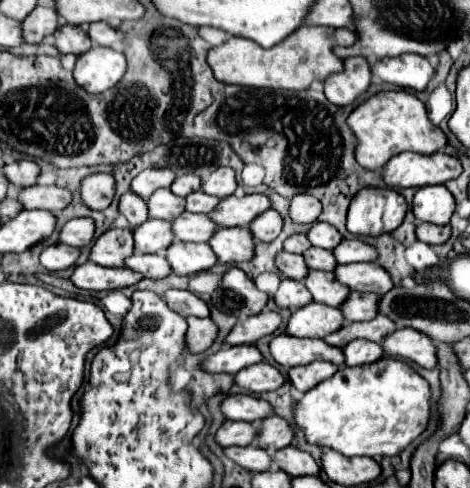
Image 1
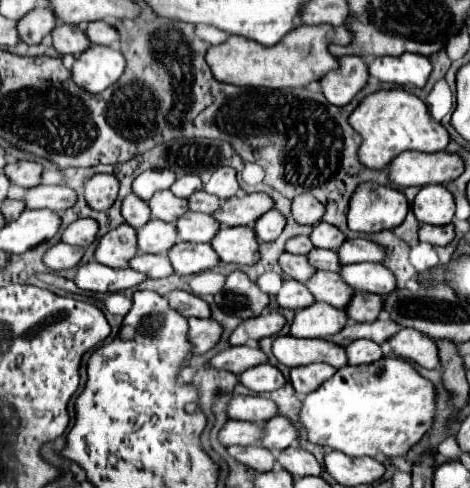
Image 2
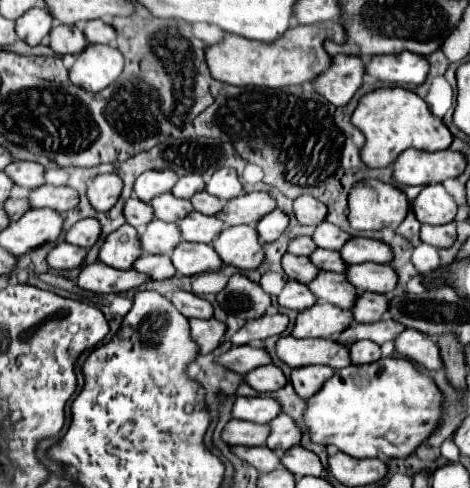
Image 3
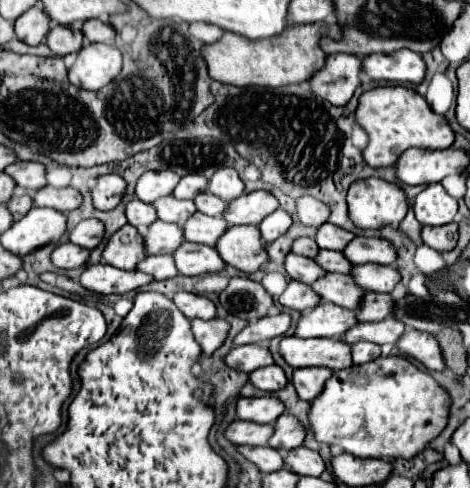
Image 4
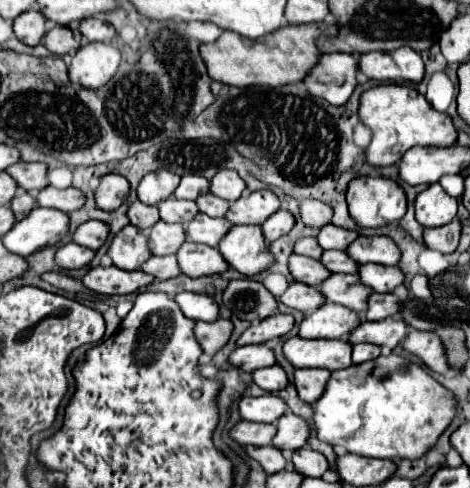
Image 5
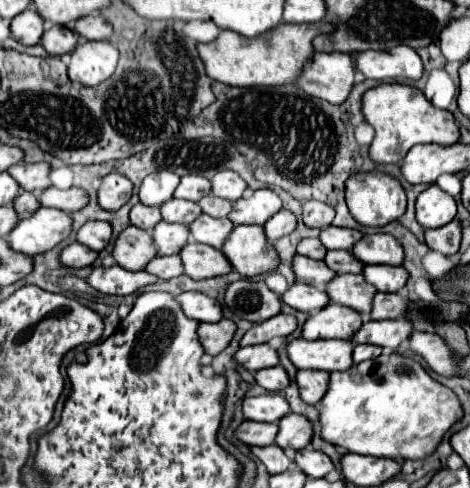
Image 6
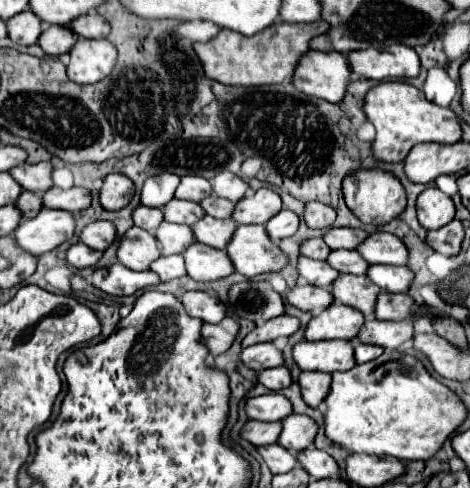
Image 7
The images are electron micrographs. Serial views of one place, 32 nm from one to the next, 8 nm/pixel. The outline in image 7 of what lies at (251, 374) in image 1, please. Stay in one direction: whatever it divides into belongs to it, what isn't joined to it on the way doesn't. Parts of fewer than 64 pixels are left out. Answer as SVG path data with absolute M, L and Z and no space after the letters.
M276 366L276 368L268 368L260 372L260 382L270 388L270 390L282 390L288 388L292 384L292 376L290 370L286 366Z

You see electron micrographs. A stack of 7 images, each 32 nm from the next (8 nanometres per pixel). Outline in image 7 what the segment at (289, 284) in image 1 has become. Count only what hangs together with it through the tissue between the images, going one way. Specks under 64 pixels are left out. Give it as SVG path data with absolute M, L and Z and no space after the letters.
M310 284L294 286L288 292L286 300L288 300L288 304L292 304L300 310L308 310L313 316L320 314L334 302L332 292L328 288L318 288L318 286L310 286Z

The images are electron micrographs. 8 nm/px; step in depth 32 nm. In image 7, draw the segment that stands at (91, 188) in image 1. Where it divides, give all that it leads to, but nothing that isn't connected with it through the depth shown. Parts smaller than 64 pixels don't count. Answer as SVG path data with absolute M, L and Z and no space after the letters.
M108 174L100 190L100 202L106 210L122 210L134 196L134 184L124 174Z

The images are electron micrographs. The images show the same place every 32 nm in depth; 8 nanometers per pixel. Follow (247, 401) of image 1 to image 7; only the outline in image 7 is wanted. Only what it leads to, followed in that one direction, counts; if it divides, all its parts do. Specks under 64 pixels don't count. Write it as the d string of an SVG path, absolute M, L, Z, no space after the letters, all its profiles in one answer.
M270 392L264 396L250 398L246 404L246 414L252 420L262 420L262 422L284 420L286 416L292 414L292 402L280 392Z

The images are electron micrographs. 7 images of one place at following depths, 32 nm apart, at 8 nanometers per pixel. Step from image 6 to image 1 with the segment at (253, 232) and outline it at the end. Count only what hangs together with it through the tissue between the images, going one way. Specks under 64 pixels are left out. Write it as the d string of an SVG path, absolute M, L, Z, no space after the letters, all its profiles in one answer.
M218 228L210 240L220 262L240 264L254 258L254 236L248 228Z

